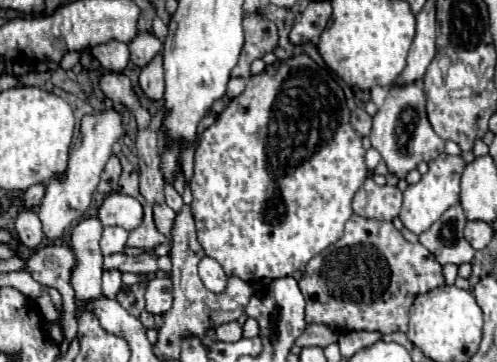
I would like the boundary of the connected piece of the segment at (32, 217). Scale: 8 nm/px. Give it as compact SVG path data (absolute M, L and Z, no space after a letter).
M22 210L16 218L16 234L20 238L20 242L30 248L30 250L36 250L42 240L44 240L44 234L42 234L42 224L38 220L38 214L34 210Z

